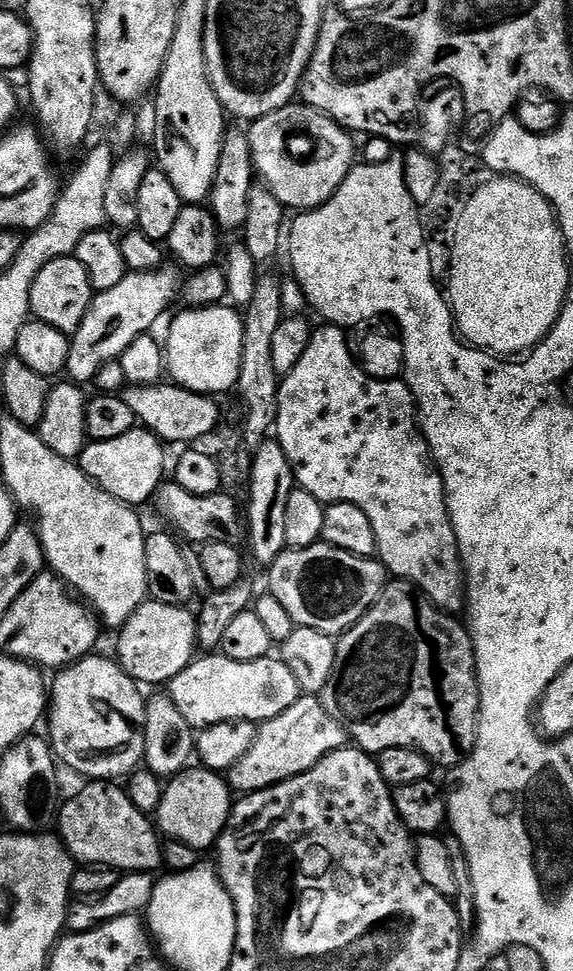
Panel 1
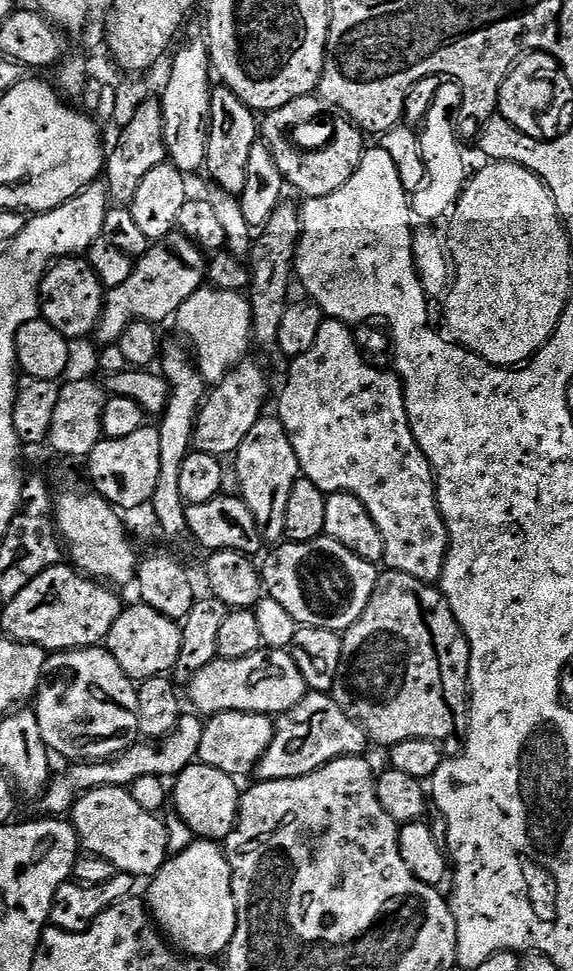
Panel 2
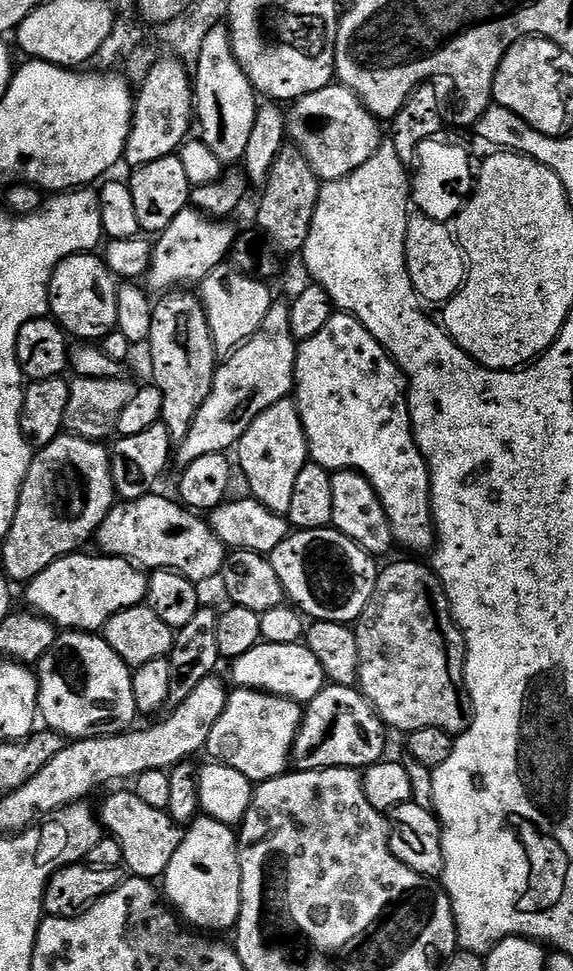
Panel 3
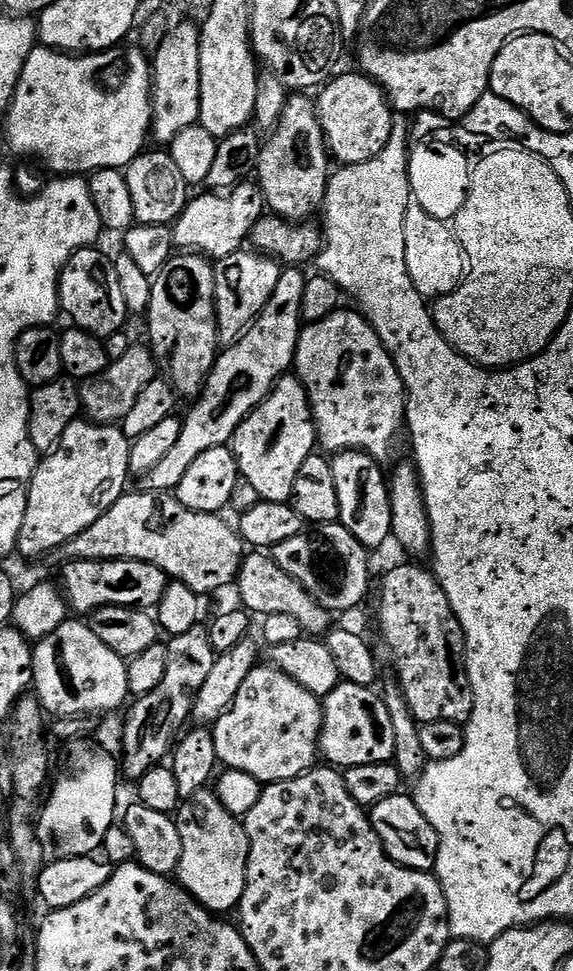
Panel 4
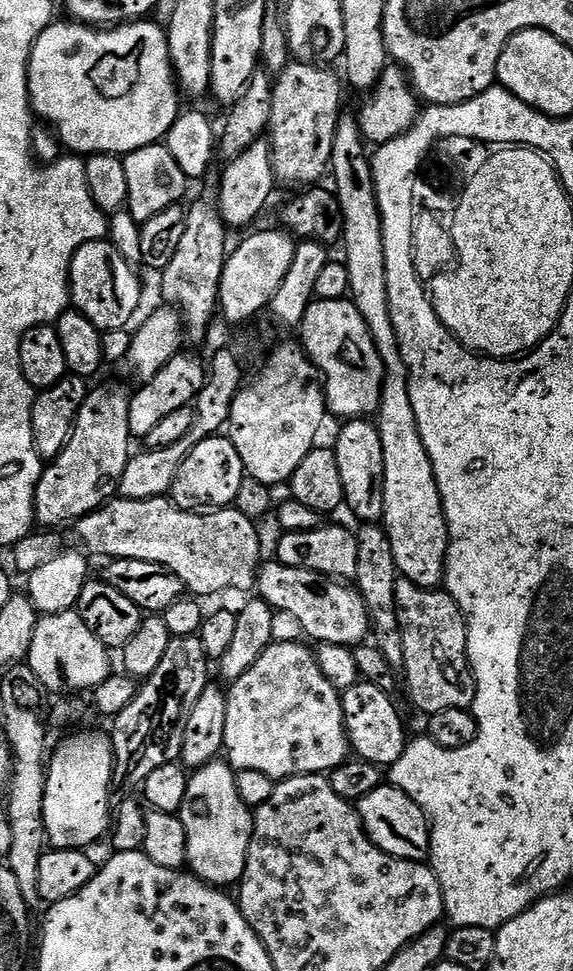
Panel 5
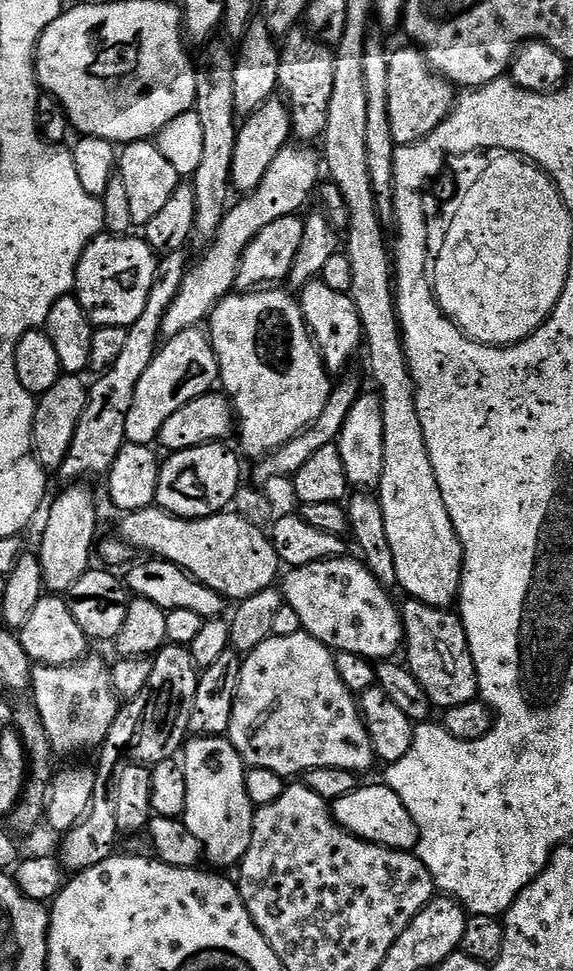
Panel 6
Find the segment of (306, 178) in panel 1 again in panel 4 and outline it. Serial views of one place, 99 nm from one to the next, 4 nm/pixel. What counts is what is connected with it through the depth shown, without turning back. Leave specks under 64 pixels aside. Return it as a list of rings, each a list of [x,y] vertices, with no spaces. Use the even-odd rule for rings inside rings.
[[[359,70],[344,72],[331,80],[332,77],[319,89],[320,96],[316,100],[316,113],[331,159],[337,165],[347,166],[361,164],[382,154],[392,133],[394,119],[394,109],[388,103],[384,89]]]

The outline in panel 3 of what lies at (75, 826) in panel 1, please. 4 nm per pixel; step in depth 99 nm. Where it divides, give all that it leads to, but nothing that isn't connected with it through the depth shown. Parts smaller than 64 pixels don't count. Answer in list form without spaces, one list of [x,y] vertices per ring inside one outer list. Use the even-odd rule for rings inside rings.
[[[128,790],[114,793],[98,808],[98,819],[107,835],[122,846],[123,867],[133,877],[150,881],[163,877],[164,871],[170,866],[170,858],[174,858],[174,850],[178,850],[182,835],[181,825],[175,824],[165,809],[142,802],[135,791]]]

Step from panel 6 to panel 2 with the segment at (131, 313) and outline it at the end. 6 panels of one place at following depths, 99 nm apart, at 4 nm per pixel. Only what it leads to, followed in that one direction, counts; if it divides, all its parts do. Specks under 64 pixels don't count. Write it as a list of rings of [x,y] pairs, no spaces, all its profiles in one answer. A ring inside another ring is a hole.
[[[65,258],[56,261],[44,275],[40,284],[40,315],[49,320],[69,341],[76,342],[83,336],[91,337],[100,325],[100,315],[104,313],[106,289],[84,258]]]

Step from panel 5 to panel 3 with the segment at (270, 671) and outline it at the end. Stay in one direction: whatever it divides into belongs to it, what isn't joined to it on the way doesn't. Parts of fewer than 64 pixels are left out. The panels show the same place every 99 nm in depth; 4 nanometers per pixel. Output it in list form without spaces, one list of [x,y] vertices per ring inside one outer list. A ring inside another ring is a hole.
[[[233,687],[228,693],[226,710],[214,722],[206,749],[215,763],[230,766],[238,774],[246,774],[253,782],[273,780],[289,771],[294,738],[300,729],[301,705],[295,700],[255,692],[249,688]]]

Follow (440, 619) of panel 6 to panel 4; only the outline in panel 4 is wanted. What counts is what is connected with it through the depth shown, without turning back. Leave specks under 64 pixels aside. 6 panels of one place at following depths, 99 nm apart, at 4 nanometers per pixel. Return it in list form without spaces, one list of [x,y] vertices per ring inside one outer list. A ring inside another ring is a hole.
[[[408,563],[412,564],[400,564],[385,574],[384,581],[380,584],[380,601],[376,604],[380,632],[396,663],[394,675],[400,681],[405,700],[417,722],[467,725],[472,716],[472,688],[468,685],[468,670],[464,666],[464,631],[435,575],[427,567],[419,568],[416,565],[419,563]]]

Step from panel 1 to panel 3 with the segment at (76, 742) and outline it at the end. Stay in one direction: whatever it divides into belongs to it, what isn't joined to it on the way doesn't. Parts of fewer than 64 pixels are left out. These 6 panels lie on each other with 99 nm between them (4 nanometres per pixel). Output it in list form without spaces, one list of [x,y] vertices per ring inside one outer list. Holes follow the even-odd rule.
[[[64,630],[54,646],[38,661],[40,677],[39,719],[69,741],[95,736],[116,736],[138,720],[132,685],[133,669],[104,641],[103,635]]]

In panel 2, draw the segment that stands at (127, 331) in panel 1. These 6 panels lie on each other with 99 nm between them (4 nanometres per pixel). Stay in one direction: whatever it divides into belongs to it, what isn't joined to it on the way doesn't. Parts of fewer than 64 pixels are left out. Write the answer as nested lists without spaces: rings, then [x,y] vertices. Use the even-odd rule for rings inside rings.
[[[173,234],[165,236],[163,240],[153,243],[148,253],[135,261],[130,278],[122,282],[122,286],[111,289],[104,297],[104,313],[100,315],[100,325],[96,328],[95,339],[100,339],[101,345],[107,346],[119,341],[124,333],[136,320],[146,320],[150,324],[159,325],[160,320],[171,321],[177,310],[194,294],[206,284],[206,256],[205,253],[191,240],[189,236]]]

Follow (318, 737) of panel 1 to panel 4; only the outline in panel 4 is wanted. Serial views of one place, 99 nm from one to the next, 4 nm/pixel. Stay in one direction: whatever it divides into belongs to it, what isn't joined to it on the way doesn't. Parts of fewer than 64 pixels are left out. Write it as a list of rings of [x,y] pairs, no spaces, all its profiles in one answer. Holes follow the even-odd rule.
[[[342,682],[329,696],[323,697],[324,731],[320,734],[318,752],[329,765],[343,770],[354,766],[370,766],[374,762],[389,762],[395,754],[394,729],[383,695],[375,687],[367,688]]]

